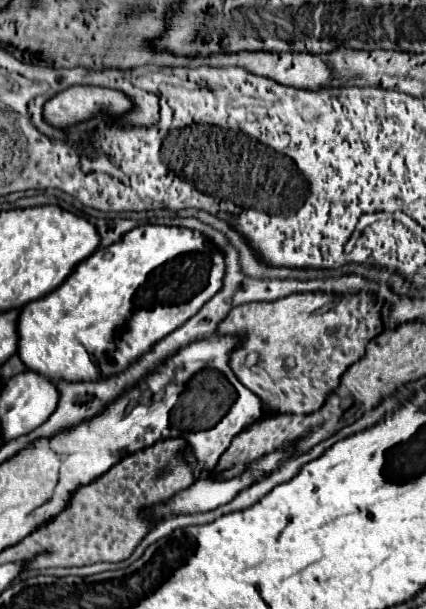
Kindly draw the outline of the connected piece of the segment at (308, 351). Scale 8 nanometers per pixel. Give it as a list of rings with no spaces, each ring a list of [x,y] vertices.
[[[296,293],[270,303],[234,307],[228,317],[218,323],[214,335],[240,335],[240,347],[230,353],[230,369],[244,387],[260,397],[264,411],[308,415],[316,413],[324,405],[328,395],[340,385],[342,373],[362,359],[368,341],[378,335],[378,307],[370,303],[370,295],[334,297],[328,293]]]

